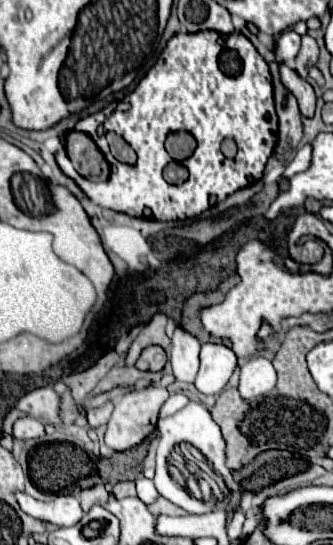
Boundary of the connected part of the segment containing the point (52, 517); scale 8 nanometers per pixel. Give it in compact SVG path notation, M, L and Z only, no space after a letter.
M16 493L16 499L18 499L22 511L26 511L28 515L42 519L46 523L58 525L58 527L76 525L84 515L80 501L72 495L58 495L56 501L48 501L48 503L36 501L28 493Z

